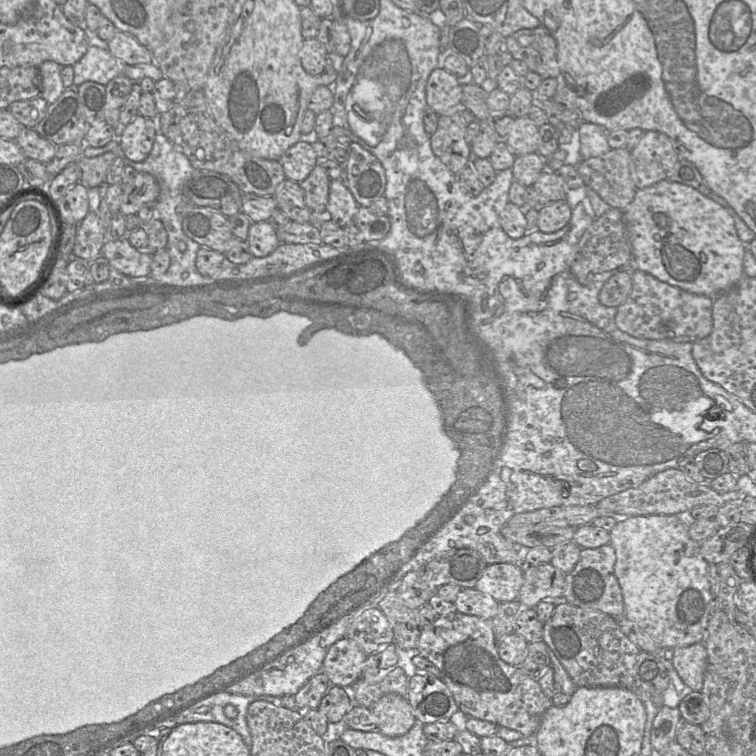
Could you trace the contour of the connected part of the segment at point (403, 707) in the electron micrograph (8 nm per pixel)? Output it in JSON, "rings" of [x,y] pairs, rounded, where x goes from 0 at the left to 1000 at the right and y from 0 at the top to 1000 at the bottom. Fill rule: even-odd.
{"rings":[[[525,918],[507,919],[488,938],[496,950],[499,966],[512,975],[529,975],[550,956],[538,925]]]}

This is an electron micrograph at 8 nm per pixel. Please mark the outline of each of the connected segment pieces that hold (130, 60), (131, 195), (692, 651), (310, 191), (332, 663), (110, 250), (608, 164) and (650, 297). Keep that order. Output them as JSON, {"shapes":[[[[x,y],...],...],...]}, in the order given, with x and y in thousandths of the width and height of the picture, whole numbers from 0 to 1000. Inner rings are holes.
{"shapes":[[[[157,40],[143,54],[143,66],[169,86],[198,85],[202,81],[193,61],[185,58],[175,46]]],[[[181,228],[175,242],[163,243],[163,263],[157,280],[165,287],[179,284],[194,269],[205,269],[210,245],[205,235],[192,228]]],[[[930,849],[892,857],[889,876],[905,905],[918,914],[929,913],[935,881],[935,860]]],[[[419,217],[409,233],[396,242],[403,257],[403,269],[418,287],[431,287],[437,238]]],[[[455,843],[435,857],[425,889],[435,897],[439,906],[463,910],[478,896],[485,869],[468,848]]],[[[168,315],[143,317],[136,325],[135,339],[147,354],[172,366],[190,366],[200,361],[202,336],[198,331],[177,328]]],[[[824,194],[770,212],[763,226],[772,243],[808,275],[825,278],[839,263],[840,247],[832,225],[833,201]]],[[[835,354],[836,384],[831,394],[816,406],[815,431],[824,439],[845,448],[888,450],[919,454],[942,438],[942,405],[944,396],[922,390],[874,373],[864,365]]]]}

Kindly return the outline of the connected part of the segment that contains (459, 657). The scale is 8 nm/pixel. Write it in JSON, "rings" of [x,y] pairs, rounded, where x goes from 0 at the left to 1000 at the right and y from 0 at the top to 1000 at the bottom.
{"rings":[[[601,810],[579,815],[574,824],[558,831],[550,864],[578,882],[607,939],[618,948],[683,966],[692,975],[708,974],[730,927],[718,917],[710,897],[660,869],[657,852],[649,819]]]}

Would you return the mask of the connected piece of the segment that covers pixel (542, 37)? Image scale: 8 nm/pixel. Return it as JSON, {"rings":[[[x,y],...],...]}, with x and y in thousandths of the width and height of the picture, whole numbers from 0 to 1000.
{"rings":[[[717,36],[685,40],[667,52],[667,65],[680,78],[692,81],[701,94],[710,97],[717,104],[741,102],[735,53]]]}

